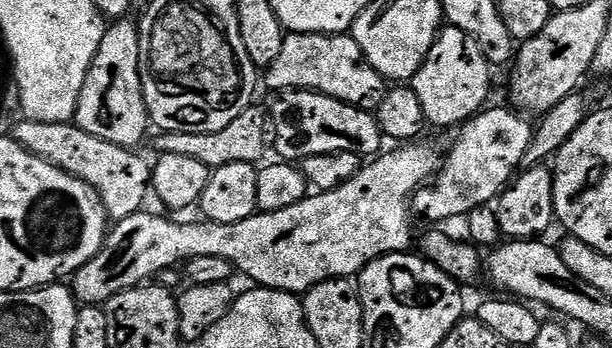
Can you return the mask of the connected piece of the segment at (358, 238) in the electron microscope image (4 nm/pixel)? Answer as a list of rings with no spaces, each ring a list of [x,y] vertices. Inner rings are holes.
[[[425,141],[398,145],[398,150],[393,150],[390,154],[382,153],[366,161],[357,175],[339,188],[310,193],[290,207],[258,212],[235,224],[219,224],[208,220],[177,224],[168,217],[160,218],[148,210],[137,211],[114,223],[106,233],[104,244],[96,257],[73,275],[71,289],[74,298],[82,305],[104,305],[111,296],[142,285],[152,279],[149,277],[163,273],[168,266],[180,267],[199,256],[223,256],[223,260],[232,264],[238,275],[246,274],[253,281],[250,283],[266,290],[285,290],[288,294],[298,296],[304,295],[306,290],[328,278],[352,279],[360,275],[367,263],[384,254],[400,254],[410,249],[413,226],[409,223],[409,214],[411,215],[413,196],[436,175],[443,161],[442,151],[437,151],[431,143]]]

